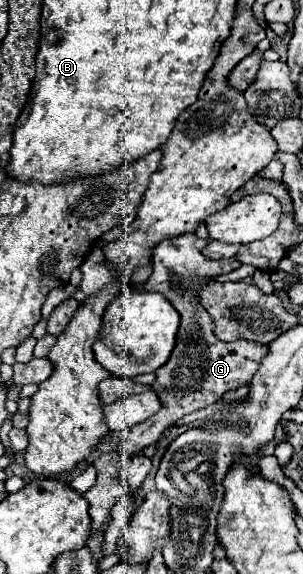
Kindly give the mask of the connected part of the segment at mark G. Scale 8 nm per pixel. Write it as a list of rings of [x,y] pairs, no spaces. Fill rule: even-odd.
[[[196,232],[180,234],[174,238],[166,238],[164,242],[158,242],[152,252],[152,276],[144,284],[148,292],[158,292],[180,312],[180,330],[176,348],[162,368],[156,370],[156,380],[152,384],[152,390],[162,400],[162,408],[148,420],[136,424],[126,440],[120,444],[120,454],[124,460],[130,460],[134,454],[142,452],[146,446],[158,442],[160,434],[170,428],[176,420],[182,416],[206,408],[214,402],[218,402],[224,392],[246,386],[252,380],[252,374],[256,372],[256,366],[260,366],[260,360],[268,354],[268,346],[248,340],[236,340],[236,342],[222,342],[214,338],[212,334],[212,318],[208,318],[208,312],[198,304],[196,294],[200,292],[200,286],[210,278],[218,274],[228,274],[240,266],[236,258],[232,260],[208,260],[202,256],[200,248],[206,246],[206,240],[198,238]]]

